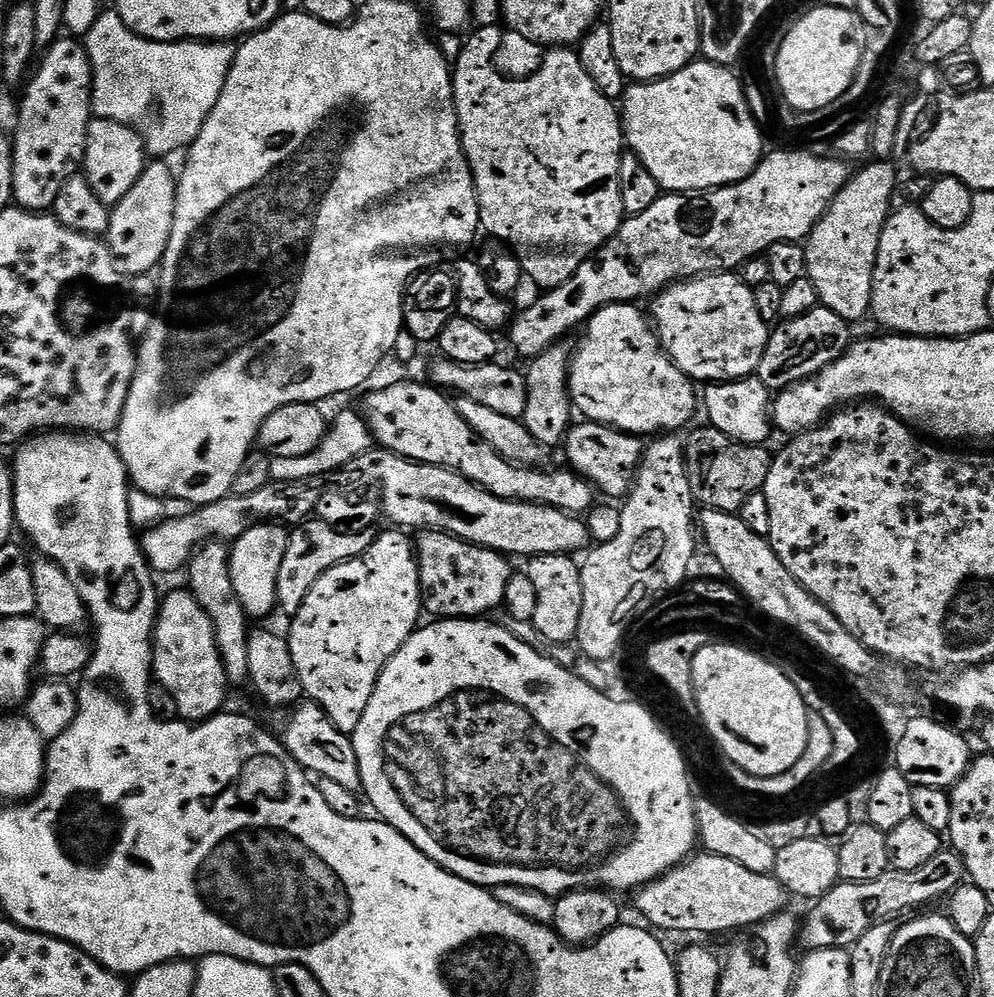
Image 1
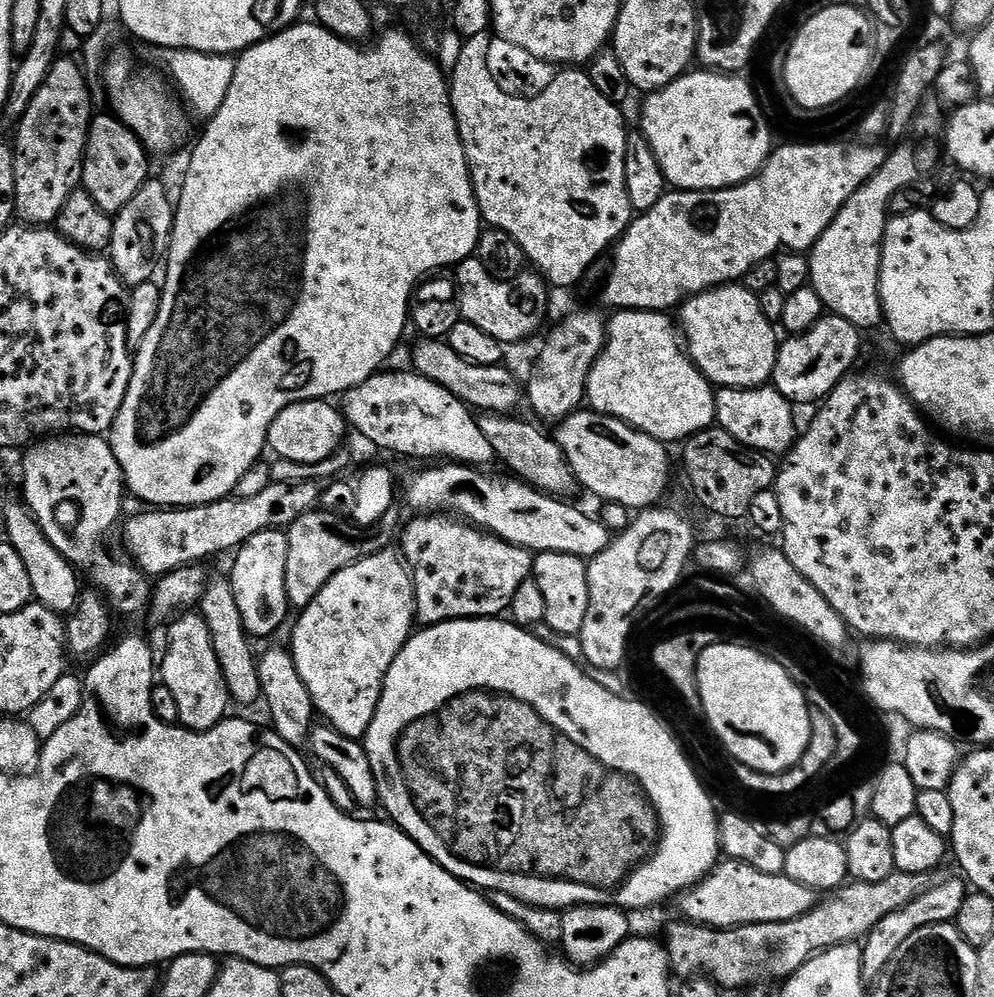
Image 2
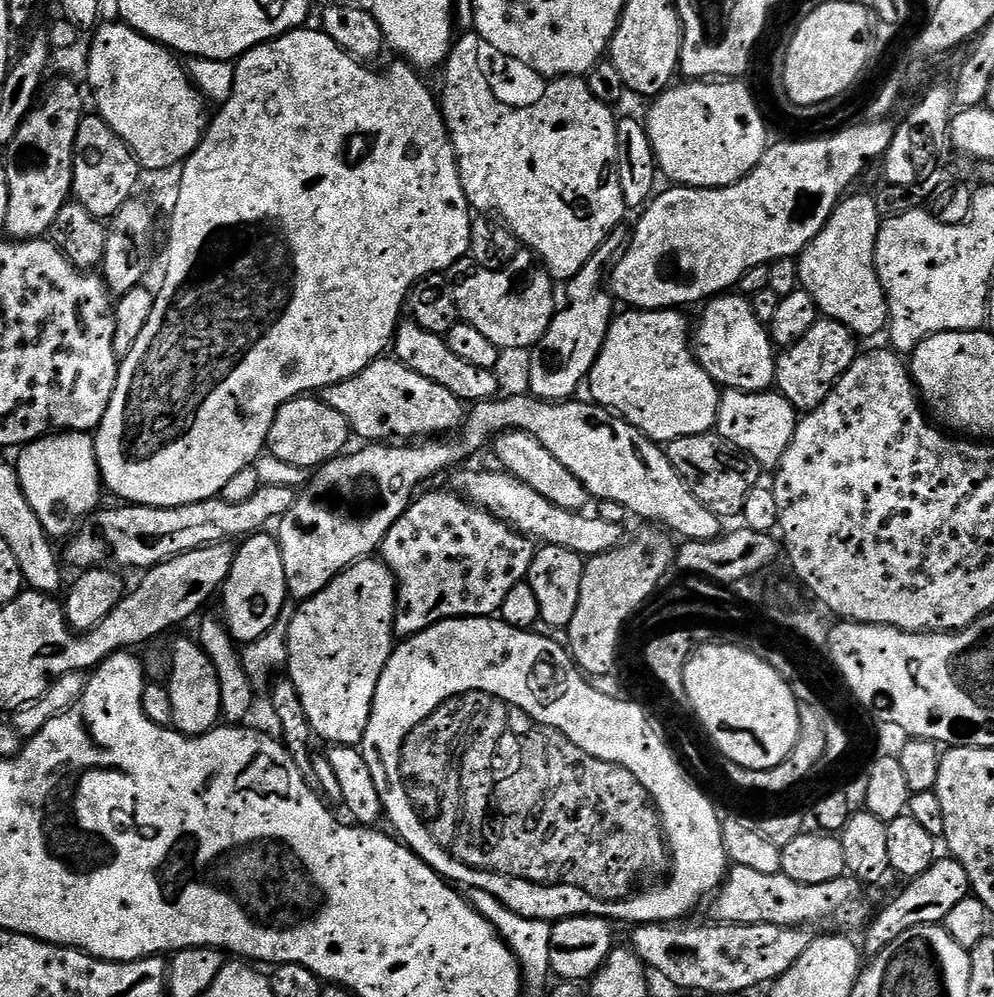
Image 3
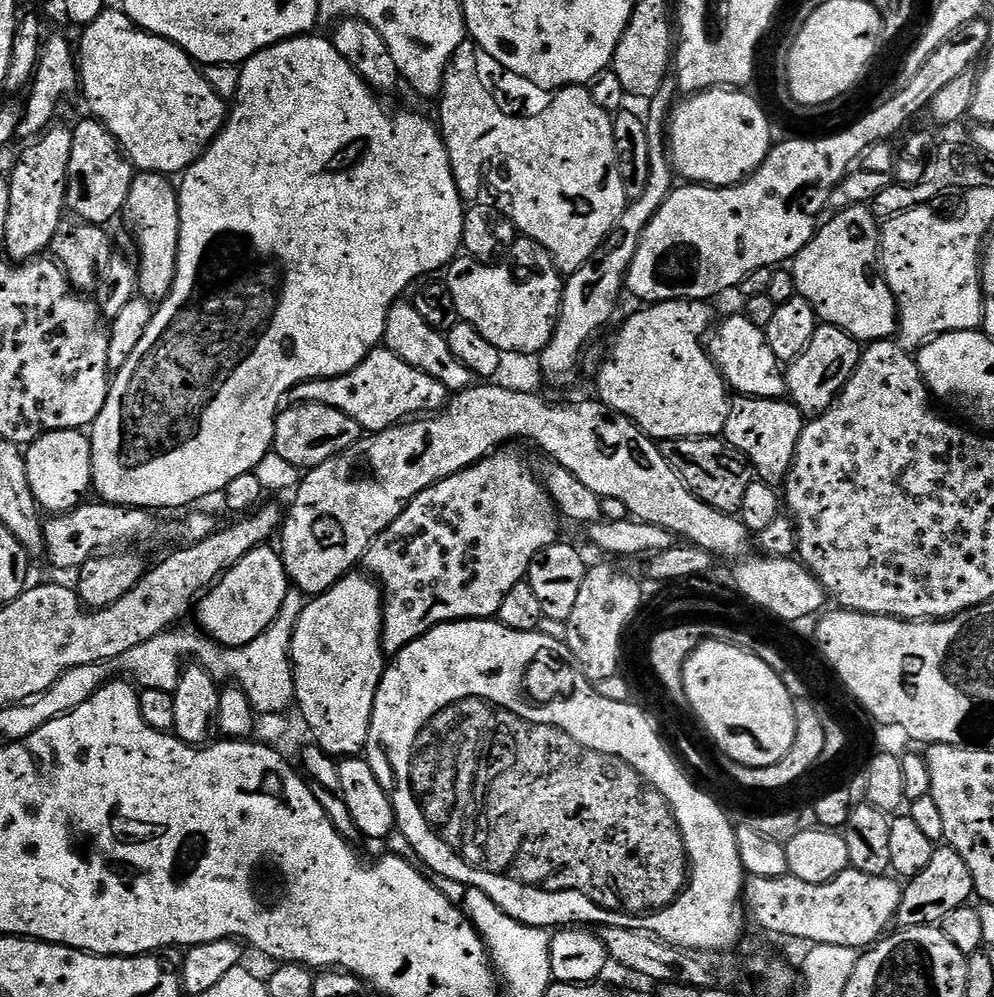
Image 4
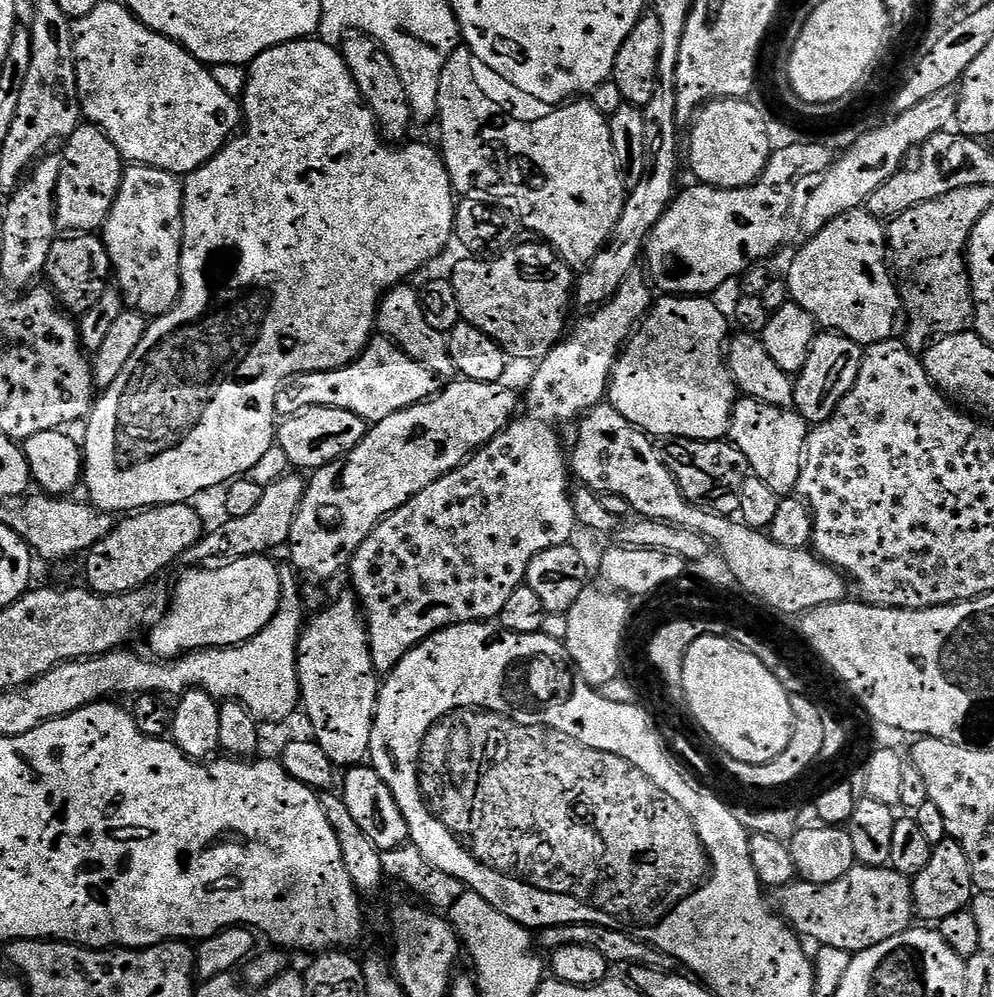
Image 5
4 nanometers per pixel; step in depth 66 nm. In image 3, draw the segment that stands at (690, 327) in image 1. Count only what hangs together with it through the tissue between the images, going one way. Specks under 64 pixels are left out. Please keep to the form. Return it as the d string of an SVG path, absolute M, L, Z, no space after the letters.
M721 294L707 301L703 308L700 325L694 328L694 351L706 374L710 374L710 378L725 389L769 391L776 382L778 352L769 329L758 322L751 299L740 294Z

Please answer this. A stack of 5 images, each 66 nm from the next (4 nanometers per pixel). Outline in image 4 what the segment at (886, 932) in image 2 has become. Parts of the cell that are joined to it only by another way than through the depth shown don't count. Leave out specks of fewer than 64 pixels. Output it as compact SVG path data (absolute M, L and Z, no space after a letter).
M937 847L934 858L930 858L930 866L926 866L922 874L907 881L895 923L900 928L927 928L939 925L946 918L946 914L969 903L973 896L970 866L966 866L966 862L962 862L962 858L952 848Z

